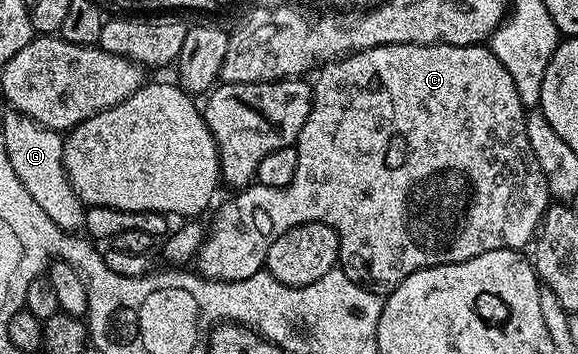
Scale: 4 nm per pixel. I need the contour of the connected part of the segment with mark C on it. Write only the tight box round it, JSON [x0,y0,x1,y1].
[196,43,552,289]

